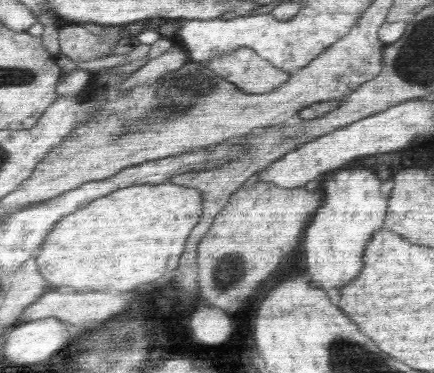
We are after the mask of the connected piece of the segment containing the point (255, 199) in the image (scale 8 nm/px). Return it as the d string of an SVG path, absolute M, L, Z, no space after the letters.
M257 174L250 176L232 193L228 205L197 245L200 305L219 307L233 316L246 301L244 297L250 297L258 283L290 255L288 251L295 251L322 202L323 190L317 185L284 189L259 181Z

